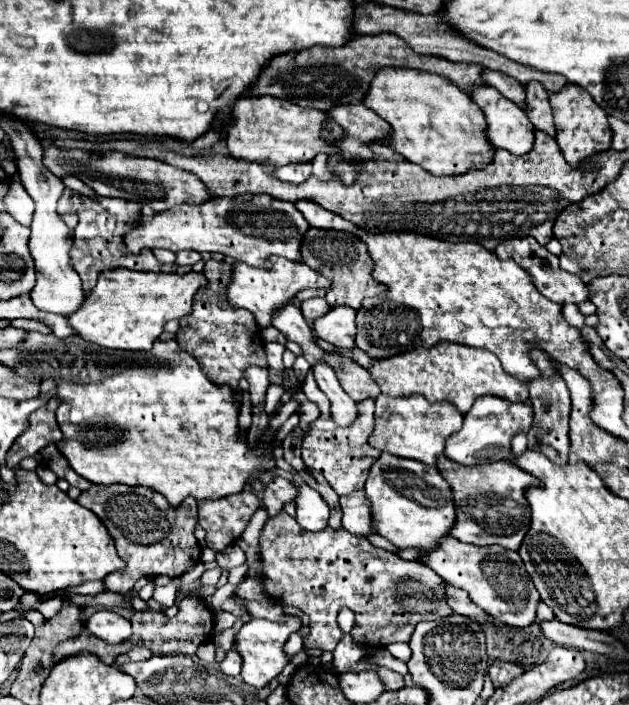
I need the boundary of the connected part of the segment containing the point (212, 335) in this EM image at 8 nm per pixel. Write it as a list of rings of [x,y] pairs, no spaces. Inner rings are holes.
[[[226,305],[218,313],[212,313],[210,319],[196,319],[196,311],[194,311],[188,317],[180,319],[176,341],[186,353],[198,359],[206,377],[214,385],[228,385],[234,391],[236,395],[234,399],[238,399],[240,405],[242,405],[242,389],[238,387],[238,381],[244,375],[244,371],[250,365],[268,367],[264,343],[260,341],[260,327],[254,315],[250,315],[250,311],[244,311],[244,309]]]

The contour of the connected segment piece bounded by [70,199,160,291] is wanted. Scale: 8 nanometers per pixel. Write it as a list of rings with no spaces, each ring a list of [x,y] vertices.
[[[86,199],[86,205],[78,211],[78,225],[72,235],[72,267],[78,271],[80,279],[84,281],[84,291],[90,291],[96,285],[98,273],[106,269],[116,269],[116,267],[126,267],[126,269],[136,269],[136,271],[160,271],[158,259],[154,257],[152,251],[142,251],[140,255],[132,255],[124,247],[124,231],[132,227],[132,219],[140,215],[140,205],[128,203],[124,199],[100,199],[100,201],[90,201]]]

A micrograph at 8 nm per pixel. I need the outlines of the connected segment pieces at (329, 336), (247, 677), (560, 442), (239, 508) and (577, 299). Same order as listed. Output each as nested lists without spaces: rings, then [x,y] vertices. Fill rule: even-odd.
[[[346,305],[330,307],[328,313],[314,319],[312,329],[318,339],[324,339],[336,347],[354,347],[356,311]]]
[[[290,617],[284,623],[274,623],[268,619],[250,619],[248,623],[244,623],[240,627],[240,631],[236,633],[236,641],[234,641],[234,649],[238,651],[238,655],[242,657],[242,679],[244,683],[260,689],[264,685],[270,683],[272,677],[280,675],[284,665],[288,663],[288,657],[282,651],[282,645],[286,643],[286,639],[290,637],[292,631],[296,631],[300,627],[300,619],[298,617]]]
[[[538,347],[530,349],[530,359],[534,365],[540,369],[540,377],[532,379],[530,383],[530,403],[534,409],[534,423],[532,429],[528,431],[528,447],[536,447],[536,451],[548,455],[554,463],[564,465],[568,461],[568,449],[570,449],[570,439],[568,439],[568,415],[570,415],[570,393],[562,377],[556,375],[554,365],[548,361],[546,353]]]
[[[248,491],[216,501],[198,501],[198,523],[206,531],[206,545],[218,553],[236,543],[258,507],[256,493]]]
[[[520,237],[520,239],[508,239],[504,243],[500,243],[496,247],[496,257],[498,259],[514,259],[520,267],[524,267],[530,277],[532,277],[532,283],[536,285],[536,289],[548,297],[550,301],[558,303],[558,305],[566,305],[566,303],[574,303],[574,305],[580,305],[584,301],[590,299],[590,289],[588,285],[578,277],[578,275],[572,275],[572,273],[566,273],[562,271],[559,266],[559,257],[552,255],[544,245],[540,245],[536,239],[532,237]]]

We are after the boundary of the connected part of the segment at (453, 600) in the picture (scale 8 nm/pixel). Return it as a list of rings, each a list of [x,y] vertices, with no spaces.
[[[444,583],[444,589],[446,589],[446,601],[448,605],[460,613],[460,615],[468,615],[470,619],[476,619],[478,623],[492,623],[492,617],[488,617],[484,611],[480,611],[480,607],[476,607],[470,599],[468,599],[468,593],[464,589],[458,589],[450,583]]]

